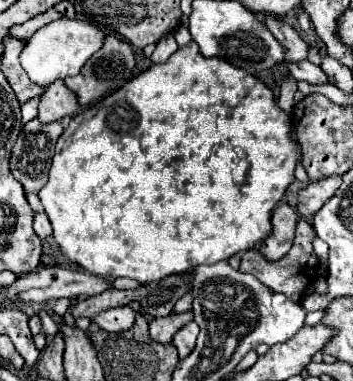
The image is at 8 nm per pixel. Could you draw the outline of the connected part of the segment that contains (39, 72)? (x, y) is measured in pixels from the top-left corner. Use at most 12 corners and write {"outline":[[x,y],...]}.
{"outline":[[57,19],[25,45],[21,65],[47,89],[103,47],[89,21]]}

